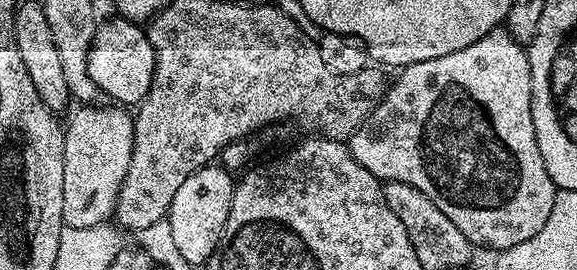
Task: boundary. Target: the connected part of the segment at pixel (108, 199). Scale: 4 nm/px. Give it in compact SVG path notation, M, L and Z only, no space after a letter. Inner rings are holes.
M80 107L64 130L62 215L67 227L102 225L115 214L118 191L134 151L133 114L124 107L92 108L96 107Z

